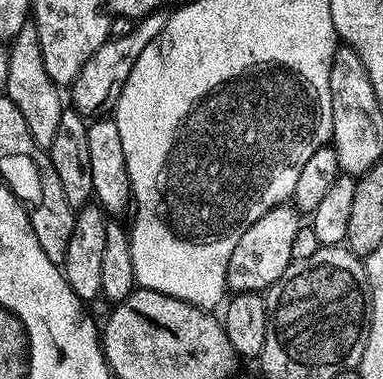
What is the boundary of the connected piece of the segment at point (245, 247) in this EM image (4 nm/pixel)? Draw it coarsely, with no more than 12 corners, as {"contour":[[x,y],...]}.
{"contour":[[272,207],[235,245],[230,292],[264,292],[293,262],[298,208]]}

